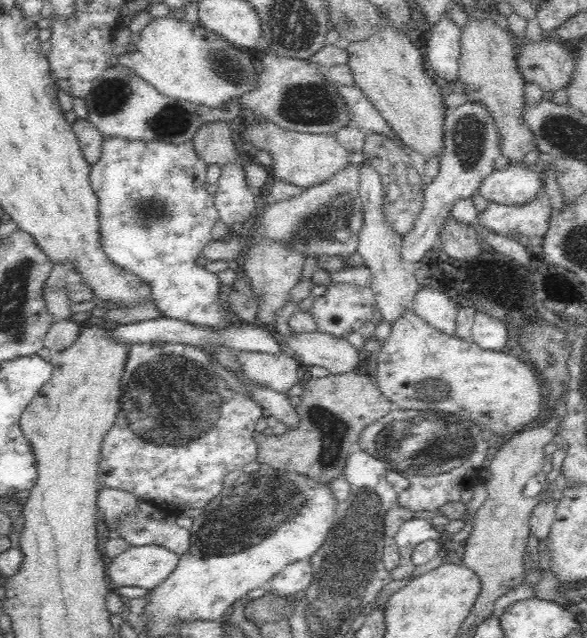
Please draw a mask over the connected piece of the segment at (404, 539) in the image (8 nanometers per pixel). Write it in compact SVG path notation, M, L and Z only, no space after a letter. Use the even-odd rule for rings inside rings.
M413 518L404 522L392 539L403 563L410 561L414 550L425 541L444 541L444 537L435 527L432 527L429 520Z

